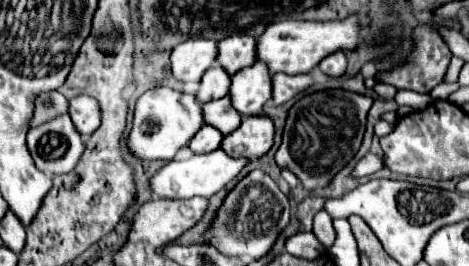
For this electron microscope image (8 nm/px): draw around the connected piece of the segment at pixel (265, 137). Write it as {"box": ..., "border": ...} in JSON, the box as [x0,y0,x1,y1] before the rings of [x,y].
{"box":[221,116,273,158],"border":[[[267,116],[243,118],[241,126],[227,134],[221,142],[221,150],[233,158],[261,158],[273,144],[273,122]]]}

